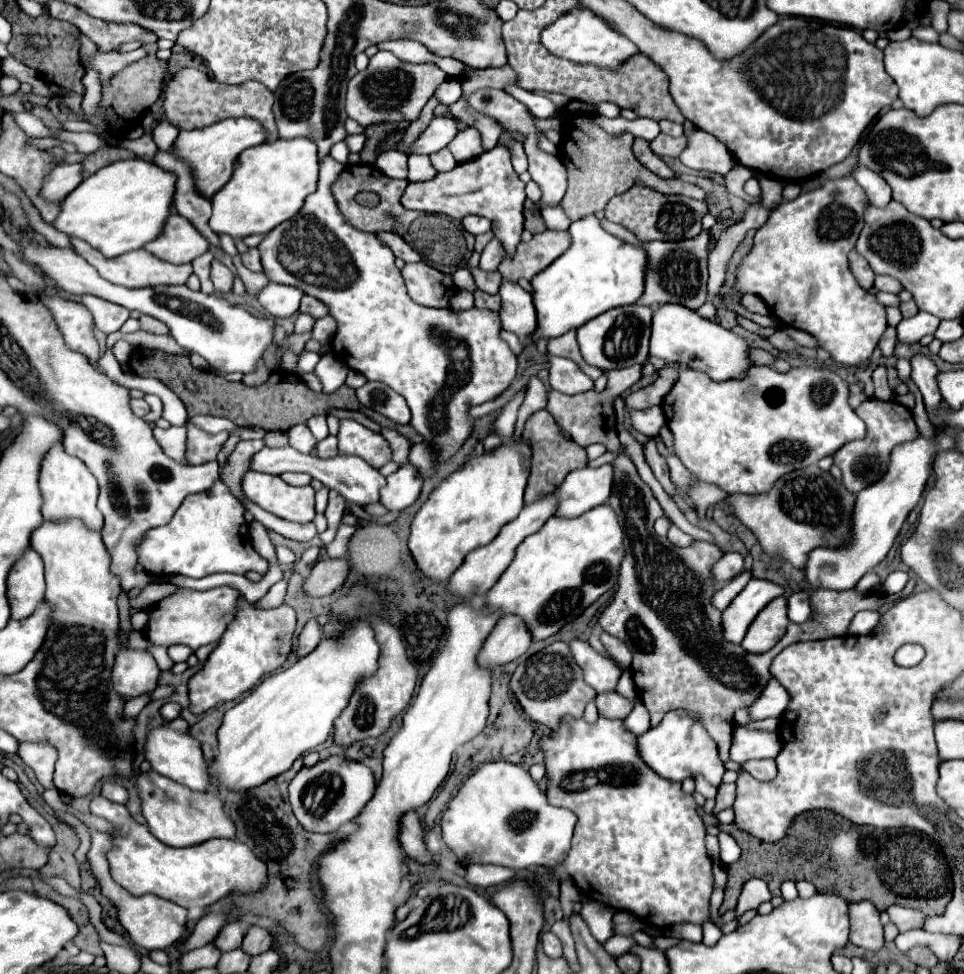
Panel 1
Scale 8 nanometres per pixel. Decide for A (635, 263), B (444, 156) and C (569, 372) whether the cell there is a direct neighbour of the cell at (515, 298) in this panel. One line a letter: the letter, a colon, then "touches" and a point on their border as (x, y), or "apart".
A: touches (536, 317)
B: apart
C: apart

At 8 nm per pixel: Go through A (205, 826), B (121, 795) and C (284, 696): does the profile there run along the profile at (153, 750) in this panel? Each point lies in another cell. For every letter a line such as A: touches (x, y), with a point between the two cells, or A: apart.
A: touches (178, 782)
B: apart
C: touches (208, 772)

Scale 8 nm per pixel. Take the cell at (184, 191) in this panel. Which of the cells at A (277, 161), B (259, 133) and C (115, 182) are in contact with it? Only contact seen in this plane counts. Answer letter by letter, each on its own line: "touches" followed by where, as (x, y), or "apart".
A: touches (210, 218)
B: touches (191, 174)
C: touches (170, 172)

